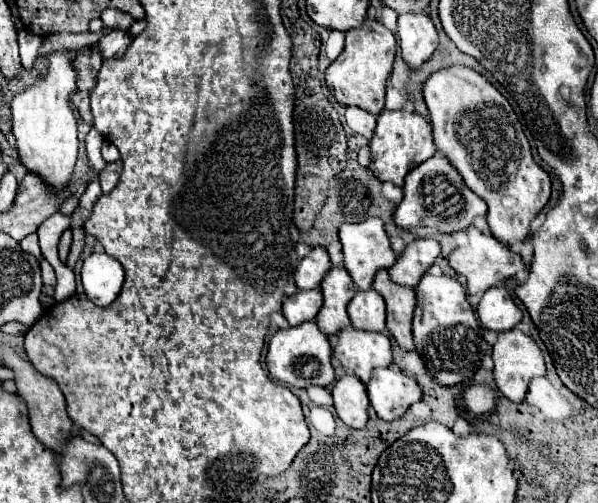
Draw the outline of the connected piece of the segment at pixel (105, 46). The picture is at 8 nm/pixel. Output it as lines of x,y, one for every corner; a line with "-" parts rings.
111,31
109,35
105,35
99,41
99,49
103,53
103,59
113,59
119,57
127,51
127,47
131,45
133,37
129,35
129,31

